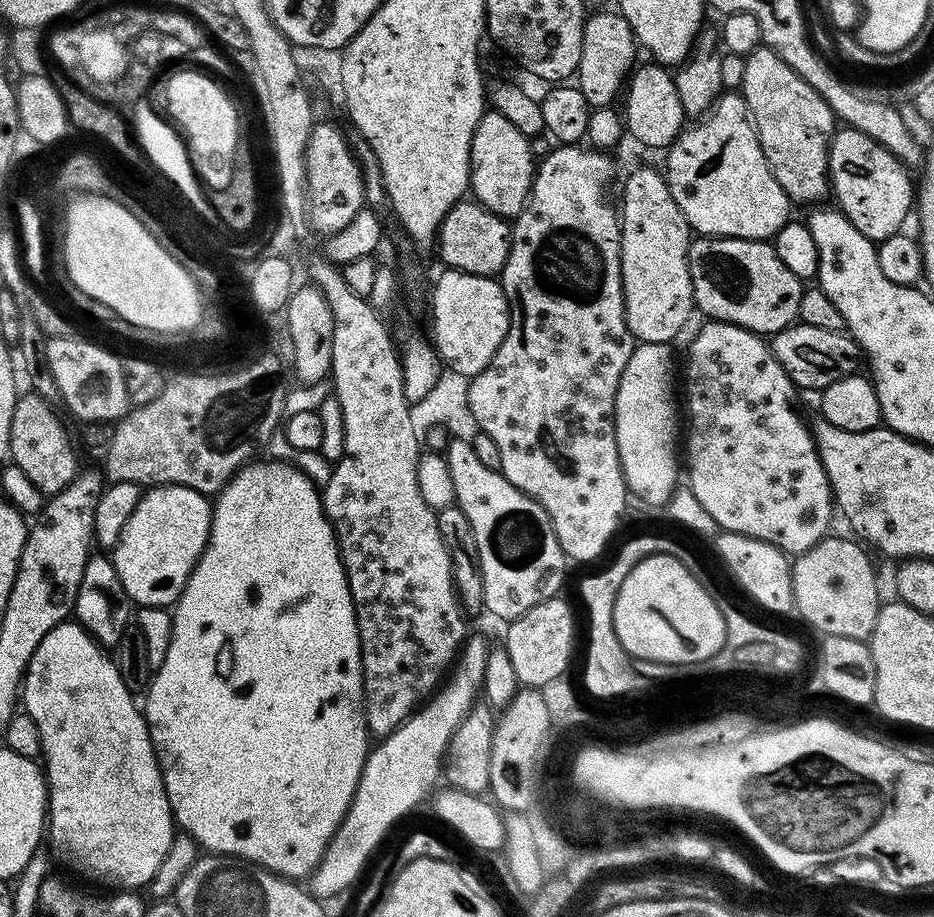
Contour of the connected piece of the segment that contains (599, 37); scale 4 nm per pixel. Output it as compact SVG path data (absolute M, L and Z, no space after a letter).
M619 10L611 11L596 12L593 16L591 13L584 21L582 58L576 67L574 84L582 90L582 94L586 94L586 102L591 109L615 105L637 63L638 41L634 30Z

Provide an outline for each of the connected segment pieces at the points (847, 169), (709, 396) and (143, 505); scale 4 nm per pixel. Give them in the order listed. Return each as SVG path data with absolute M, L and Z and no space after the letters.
M841 127L833 135L832 144L828 147L828 174L834 200L835 196L837 200L835 203L845 218L854 222L854 226L858 230L862 230L862 234L866 234L866 238L870 238L873 242L897 235L903 229L900 227L903 226L908 212L910 216L913 211L914 180L913 177L912 180L908 177L908 172L909 169L901 164L894 154L890 154L890 150L886 150L878 142L874 142L874 138L862 134L857 128Z
M721 320L704 322L704 325L697 330L696 337L688 344L688 357L684 360L684 388L688 391L688 480L686 484L692 489L694 498L698 498L702 506L706 506L706 514L714 518L717 529L761 539L762 542L772 543L787 554L799 554L810 550L810 546L814 546L829 535L828 523L832 520L832 512L834 516L832 487L816 453L816 443L812 437L809 421L803 420L799 410L796 409L798 389L786 374L786 370L778 366L765 337L746 330L742 326L734 326L730 322Z
M157 484L141 495L138 506L134 506L134 514L126 518L126 526L122 526L122 534L110 552L111 562L133 605L168 608L180 599L194 566L208 545L213 507L213 501L209 497L202 495L198 490L177 484Z

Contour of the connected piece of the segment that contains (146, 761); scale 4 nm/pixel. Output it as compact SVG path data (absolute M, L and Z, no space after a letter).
M65 622L50 630L42 642L38 642L38 650L28 663L22 685L22 708L34 722L38 722L38 734L42 738L42 764L46 769L46 836L56 847L56 852L64 860L69 860L80 872L88 876L97 876L104 884L113 884L116 890L143 889L158 874L158 866L162 866L162 858L166 858L166 850L170 850L170 842L174 835L172 807L164 789L164 779L160 773L160 761L156 759L156 746L148 732L148 721L144 719L141 705L133 692L126 688L126 683L119 673L117 661L109 654L95 637L77 622Z

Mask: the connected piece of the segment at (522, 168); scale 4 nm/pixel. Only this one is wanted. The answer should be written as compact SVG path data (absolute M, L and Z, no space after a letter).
M485 111L478 122L476 133L472 139L472 175L470 177L470 192L479 204L486 206L494 214L505 218L515 218L528 205L528 196L532 193L532 178L534 175L534 159L529 137L518 130L501 112Z

